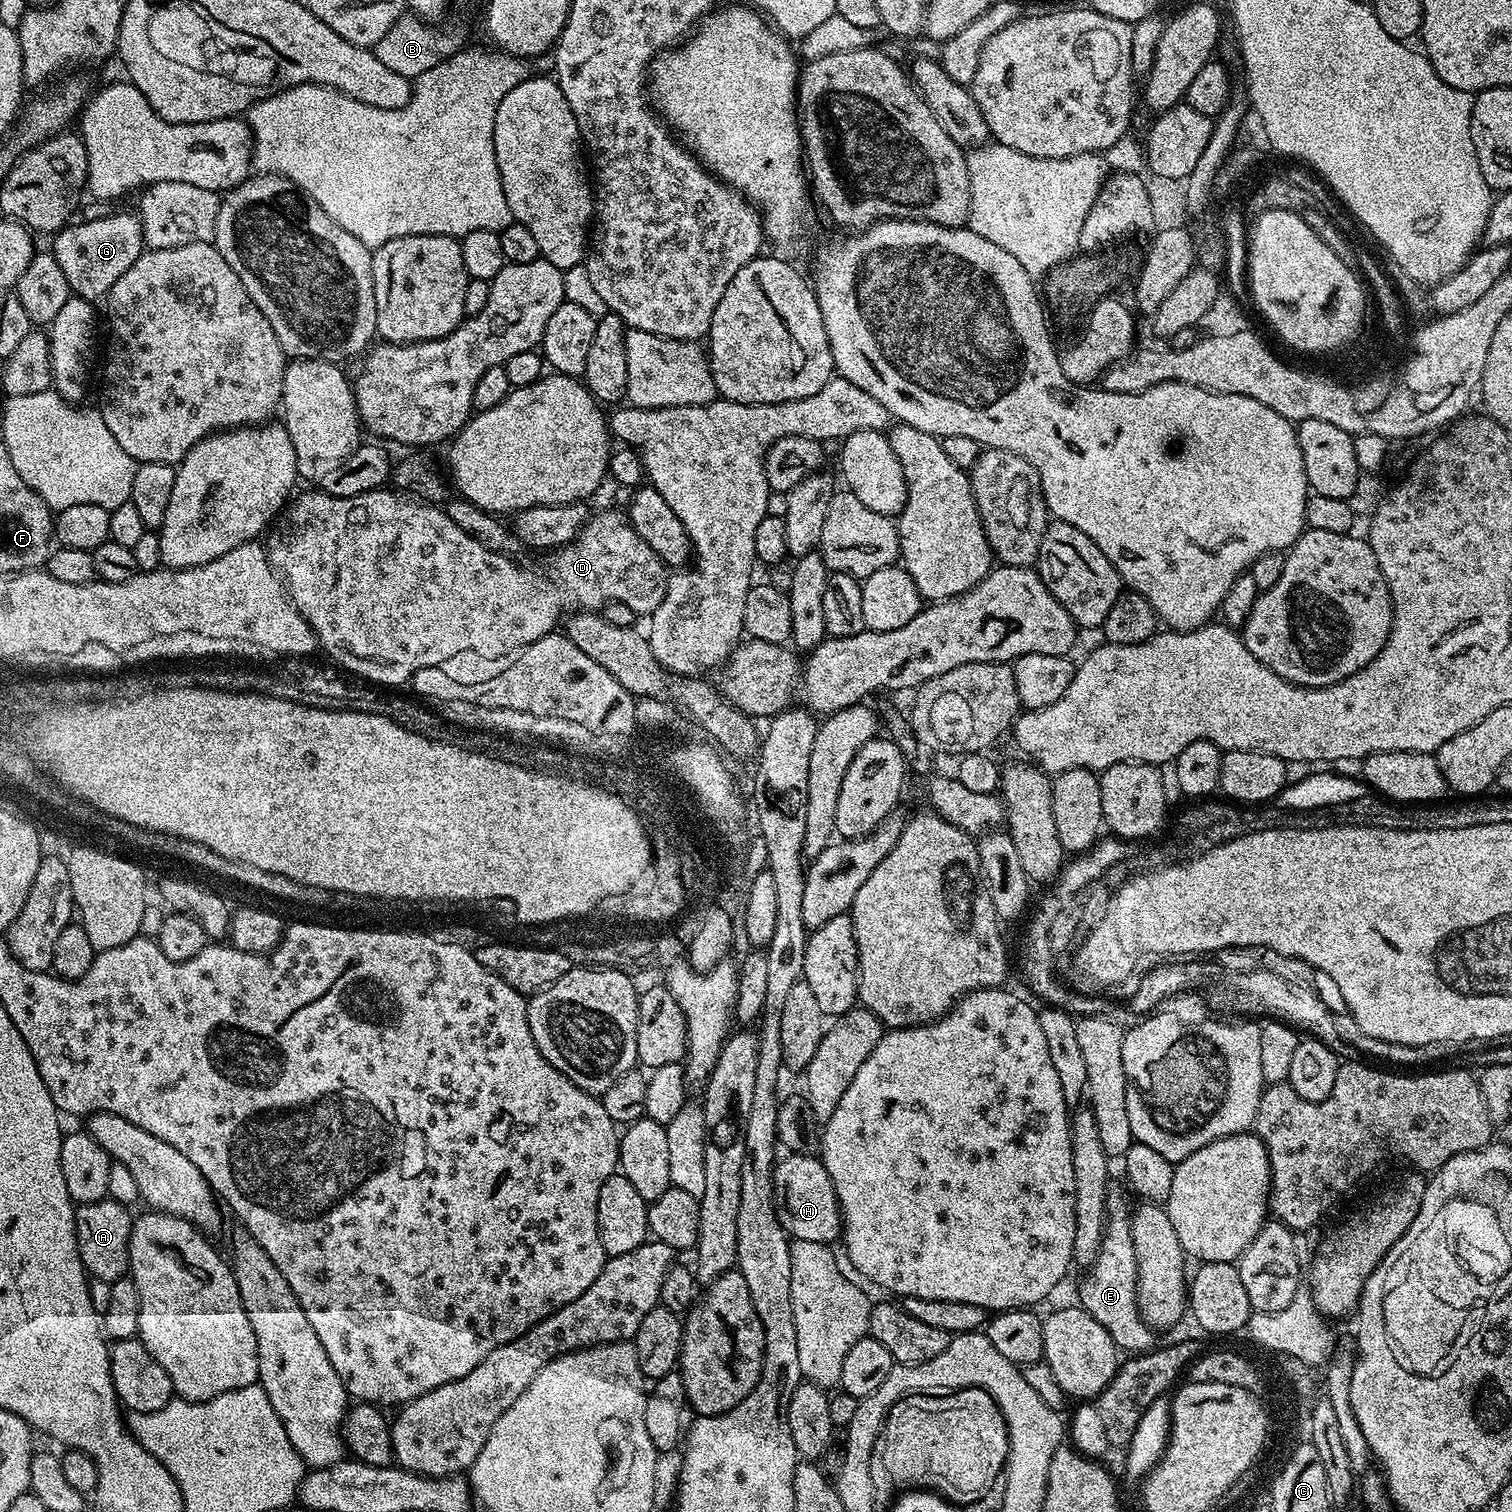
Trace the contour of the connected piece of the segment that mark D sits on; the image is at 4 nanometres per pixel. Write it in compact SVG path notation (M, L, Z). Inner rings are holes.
M387 487L376 488L373 492L358 494L350 498L342 498L336 495L327 495L325 492L313 490L299 494L285 507L281 513L278 525L280 532L271 534L266 540L266 551L268 560L273 569L279 573L286 585L289 599L295 605L315 633L319 647L325 648L331 659L335 661L341 669L363 678L376 686L400 686L407 685L411 681L412 675L423 668L439 669L440 664L447 660L452 660L455 656L460 656L463 652L473 652L476 656L485 656L492 660L495 656L508 656L525 648L527 644L538 642L538 638L549 636L551 632L557 631L556 623L563 621L566 614L575 614L581 610L600 610L608 603L621 603L630 606L637 614L651 614L658 610L662 598L666 594L668 585L669 569L664 561L650 550L642 538L632 529L628 522L628 517L623 511L620 512L600 512L589 515L588 520L580 530L580 535L568 544L547 553L548 561L540 564L537 568L523 568L520 564L515 564L511 555L486 550L482 542L470 538L466 530L461 530L459 526L454 526L454 522L448 517L447 511L443 507L421 502L405 493L389 490Z

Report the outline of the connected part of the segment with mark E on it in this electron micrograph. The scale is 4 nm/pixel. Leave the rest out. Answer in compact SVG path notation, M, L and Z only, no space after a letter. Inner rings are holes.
M1109 1179L1108 1214L1104 1241L1100 1244L1100 1252L1096 1255L1096 1260L1087 1269L1088 1277L1080 1284L1080 1300L1078 1300L1078 1304L1106 1329L1112 1341L1116 1343L1117 1349L1124 1351L1125 1348L1125 1353L1139 1354L1149 1351L1153 1347L1152 1336L1154 1336L1154 1332L1140 1317L1140 1307L1136 1305L1136 1258L1134 1256L1134 1238L1130 1234L1132 1212L1130 1211L1130 1204L1128 1208L1128 1196L1130 1197L1130 1192L1123 1179Z

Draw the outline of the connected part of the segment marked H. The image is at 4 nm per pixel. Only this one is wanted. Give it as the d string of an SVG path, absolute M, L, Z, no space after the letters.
M788 1154L777 1159L772 1170L772 1190L778 1222L792 1240L831 1245L842 1236L840 1203L826 1166L816 1154Z

